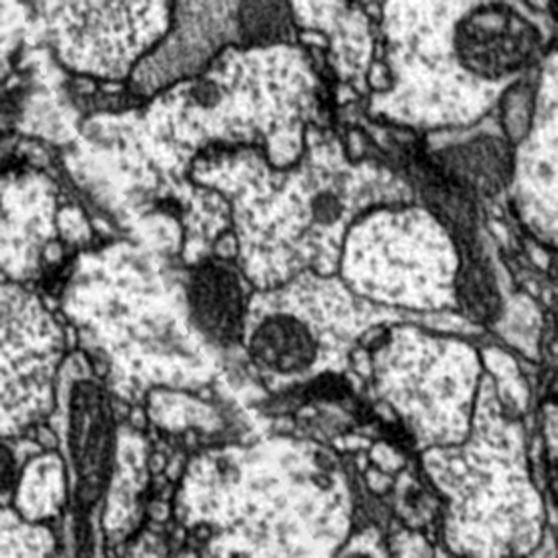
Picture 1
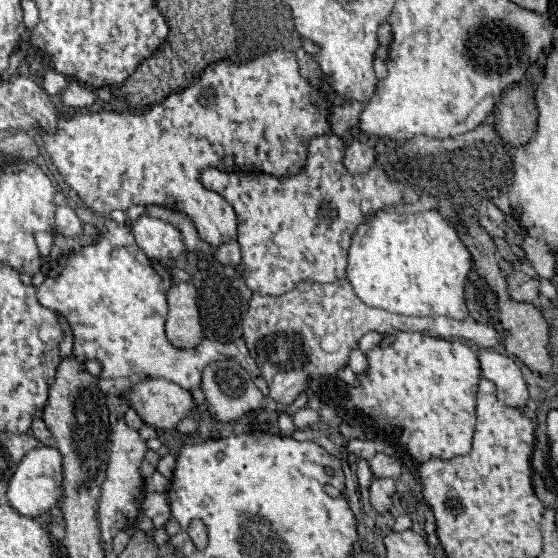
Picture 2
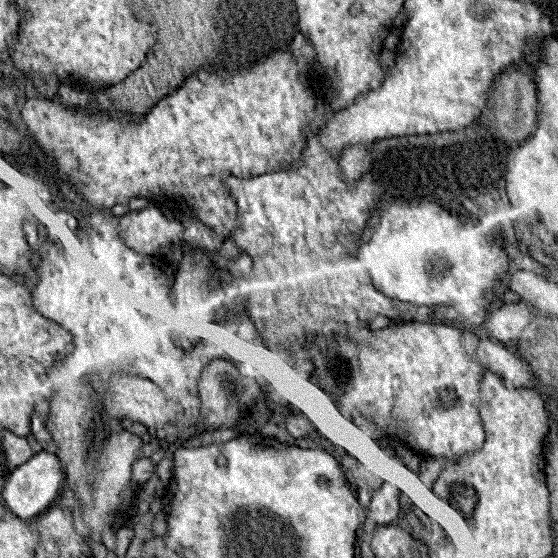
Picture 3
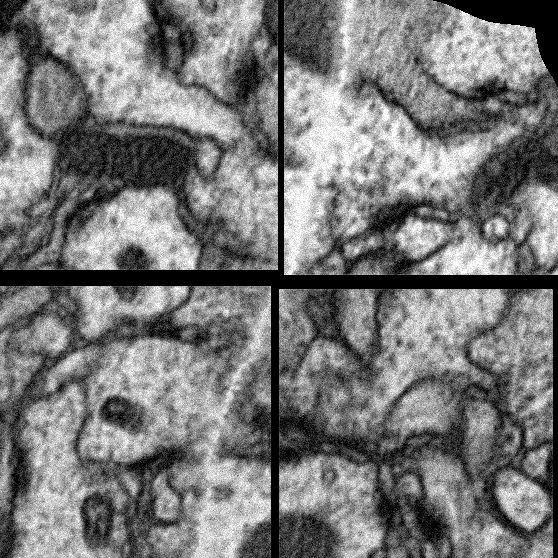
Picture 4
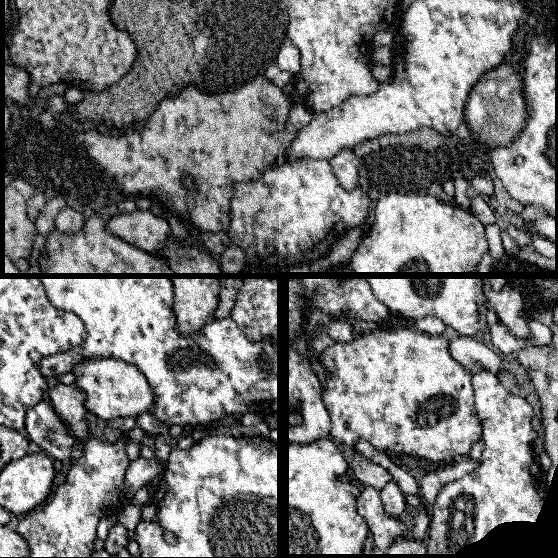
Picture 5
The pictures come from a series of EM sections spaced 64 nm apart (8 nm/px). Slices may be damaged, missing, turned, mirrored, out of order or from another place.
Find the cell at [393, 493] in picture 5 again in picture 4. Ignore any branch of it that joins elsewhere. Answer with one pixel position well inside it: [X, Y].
[166, 503]

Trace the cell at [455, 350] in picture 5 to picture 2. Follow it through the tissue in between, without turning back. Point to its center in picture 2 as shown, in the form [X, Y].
[497, 368]

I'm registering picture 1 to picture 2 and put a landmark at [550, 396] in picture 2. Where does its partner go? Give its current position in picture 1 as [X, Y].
[547, 391]

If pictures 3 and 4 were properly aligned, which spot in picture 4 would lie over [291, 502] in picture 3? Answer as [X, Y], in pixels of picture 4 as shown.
[257, 512]

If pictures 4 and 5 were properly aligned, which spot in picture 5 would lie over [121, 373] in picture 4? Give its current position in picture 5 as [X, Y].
[438, 368]

